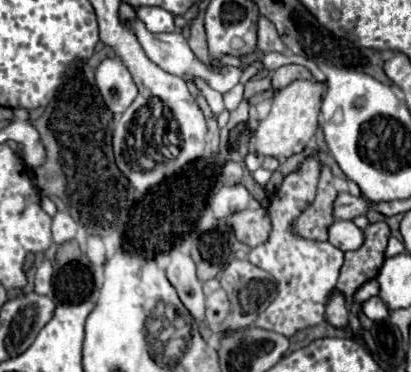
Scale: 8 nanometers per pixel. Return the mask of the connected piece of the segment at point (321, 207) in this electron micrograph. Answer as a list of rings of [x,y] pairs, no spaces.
[[[323,166],[317,198],[313,204],[309,204],[291,224],[293,232],[305,240],[313,242],[325,242],[327,240],[327,228],[333,224],[333,200],[335,200],[335,186],[333,186],[333,174],[329,166]]]

